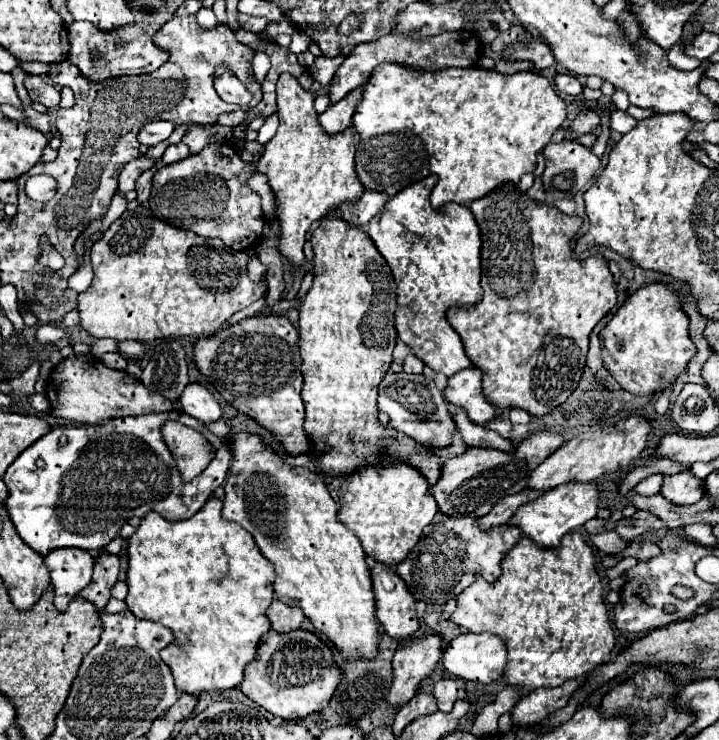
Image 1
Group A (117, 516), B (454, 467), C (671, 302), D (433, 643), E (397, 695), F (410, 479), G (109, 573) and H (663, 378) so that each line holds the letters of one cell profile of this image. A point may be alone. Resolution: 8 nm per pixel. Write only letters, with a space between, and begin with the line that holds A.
A
B
C H
D E
F
G

